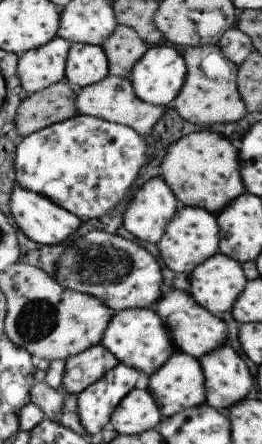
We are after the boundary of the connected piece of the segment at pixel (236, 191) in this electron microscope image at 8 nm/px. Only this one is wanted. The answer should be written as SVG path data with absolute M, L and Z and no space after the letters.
M213 130L191 133L167 151L163 159L162 179L171 187L184 206L199 207L219 215L226 205L246 192L242 178L238 144Z

